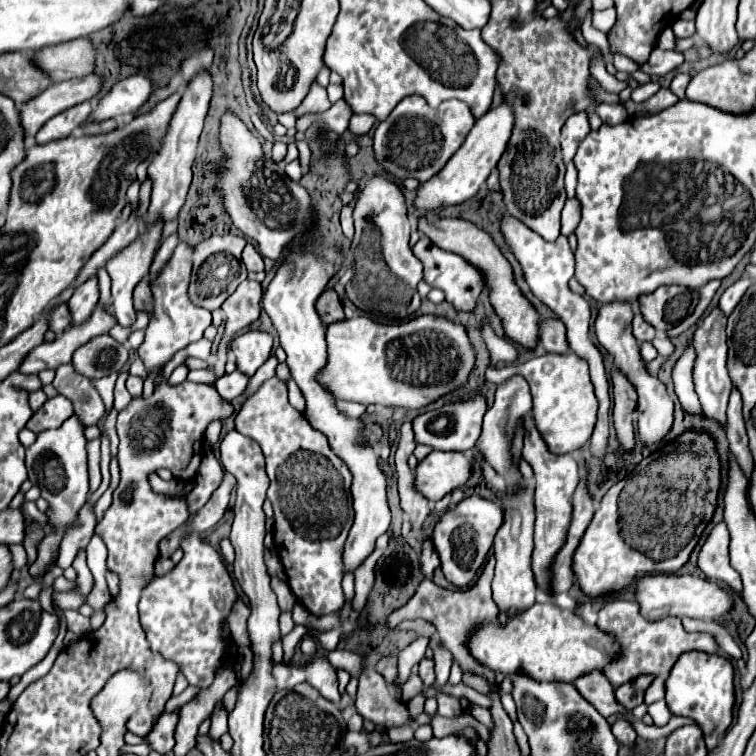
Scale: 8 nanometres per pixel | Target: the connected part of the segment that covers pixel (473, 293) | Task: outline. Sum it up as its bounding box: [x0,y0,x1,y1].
[413,237,485,313]

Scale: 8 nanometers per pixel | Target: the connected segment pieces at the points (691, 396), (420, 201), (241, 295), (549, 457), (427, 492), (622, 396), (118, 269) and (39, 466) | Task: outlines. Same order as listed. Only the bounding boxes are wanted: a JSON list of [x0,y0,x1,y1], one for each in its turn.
[[671,343,703,417],[415,99,515,209],[215,279,263,377],[521,413,581,589],[415,451,473,501],[611,369,637,451],[107,223,163,327],[25,415,89,575]]

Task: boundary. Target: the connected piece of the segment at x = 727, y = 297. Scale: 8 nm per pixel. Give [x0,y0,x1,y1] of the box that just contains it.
[719,275,751,315]

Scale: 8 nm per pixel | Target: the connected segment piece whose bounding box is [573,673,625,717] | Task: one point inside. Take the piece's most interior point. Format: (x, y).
(595, 688)

